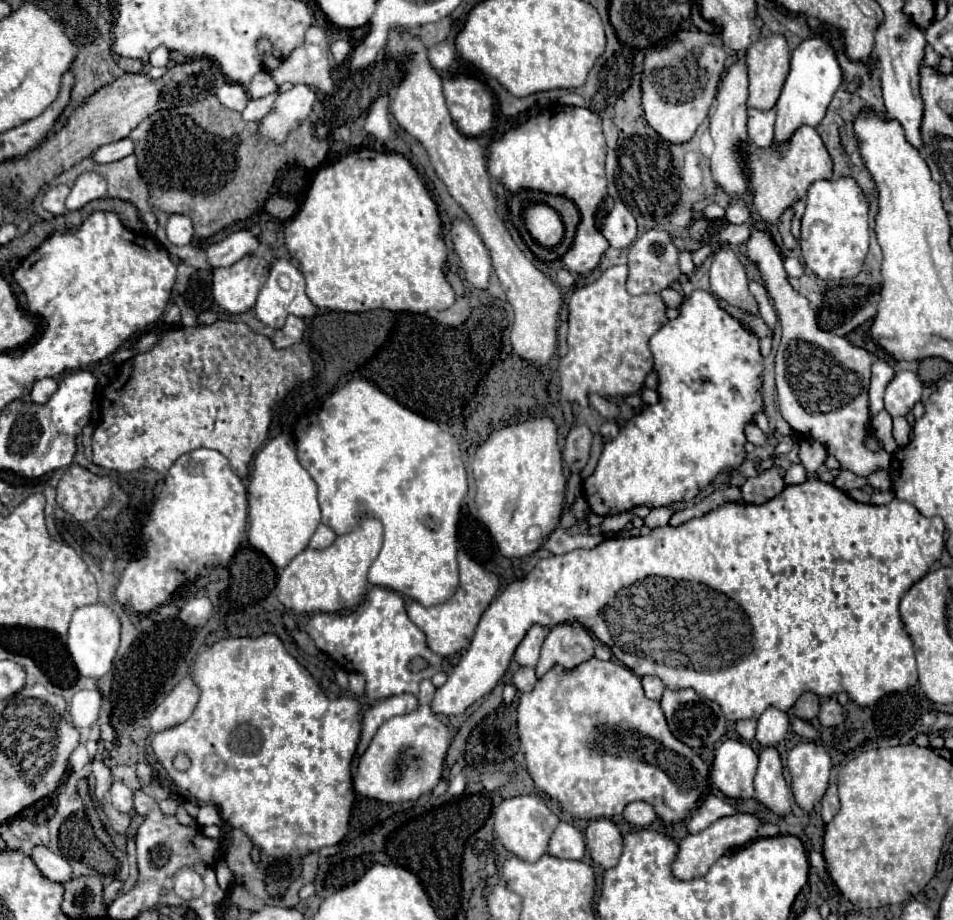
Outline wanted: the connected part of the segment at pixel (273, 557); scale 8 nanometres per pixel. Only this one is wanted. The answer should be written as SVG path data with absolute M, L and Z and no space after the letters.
M278 435L270 439L266 447L256 455L248 485L248 509L248 541L254 549L262 551L278 569L286 567L298 553L308 547L308 541L320 525L318 487L310 473L298 463L290 437Z

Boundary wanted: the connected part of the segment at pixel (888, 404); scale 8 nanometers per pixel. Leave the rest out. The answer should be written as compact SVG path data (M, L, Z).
M900 371L886 387L884 395L884 409L892 417L908 415L922 397L922 383L912 371Z

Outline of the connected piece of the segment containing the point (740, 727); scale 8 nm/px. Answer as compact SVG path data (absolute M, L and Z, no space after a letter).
M742 719L736 723L736 731L746 743L750 743L754 739L754 733L756 733L756 721L754 719Z

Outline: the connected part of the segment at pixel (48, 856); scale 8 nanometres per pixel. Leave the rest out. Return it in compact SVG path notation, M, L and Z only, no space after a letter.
M36 845L32 849L32 861L44 873L44 877L48 877L50 881L64 883L64 881L72 879L72 867L68 865L68 861L62 855L52 853L44 845Z

